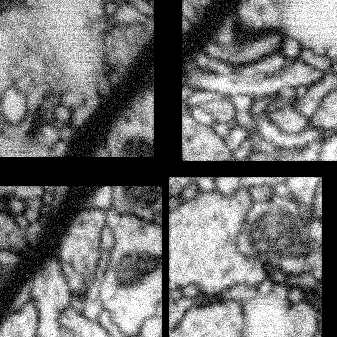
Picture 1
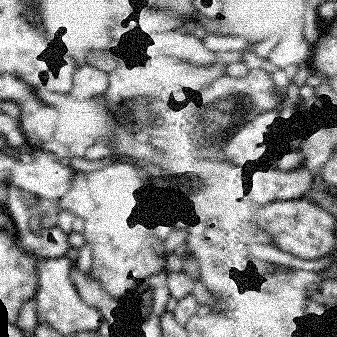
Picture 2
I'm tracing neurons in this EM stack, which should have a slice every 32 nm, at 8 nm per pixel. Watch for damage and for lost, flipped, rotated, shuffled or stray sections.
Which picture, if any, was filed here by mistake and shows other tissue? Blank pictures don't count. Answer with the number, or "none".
none

